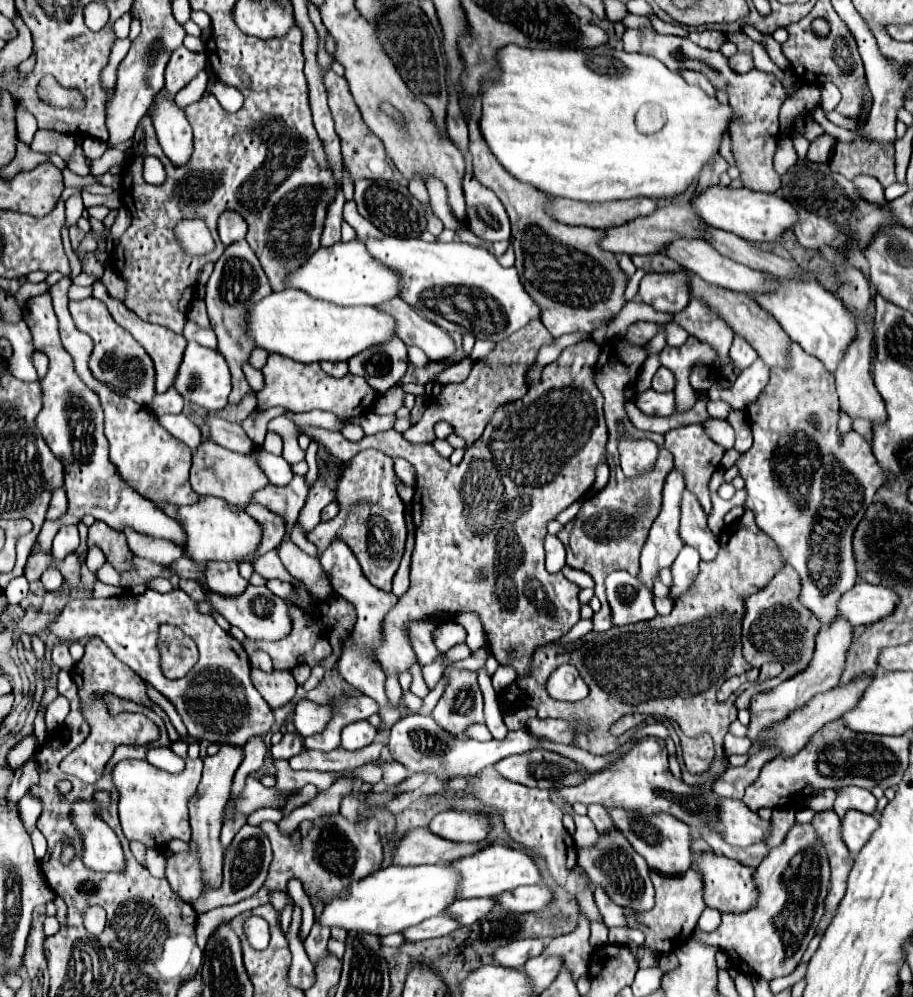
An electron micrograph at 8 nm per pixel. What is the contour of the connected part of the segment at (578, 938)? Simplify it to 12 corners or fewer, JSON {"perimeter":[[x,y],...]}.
{"perimeter":[[580,914],[578,928],[552,938],[544,952],[566,956],[580,978],[592,954],[590,922]]}

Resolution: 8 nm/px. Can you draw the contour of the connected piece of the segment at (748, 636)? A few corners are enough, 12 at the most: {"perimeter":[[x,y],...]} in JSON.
{"perimeter":[[784,566],[746,600],[744,658],[804,668],[820,630]]}

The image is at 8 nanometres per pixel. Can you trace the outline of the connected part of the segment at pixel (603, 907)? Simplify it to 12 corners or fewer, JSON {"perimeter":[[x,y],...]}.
{"perimeter":[[600,886],[594,898],[604,924],[626,928],[624,908],[616,906]]}

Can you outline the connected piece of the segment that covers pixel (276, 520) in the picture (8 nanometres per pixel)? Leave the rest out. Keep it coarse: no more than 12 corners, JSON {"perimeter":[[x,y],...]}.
{"perimeter":[[256,504],[244,506],[258,518],[264,536],[258,556],[276,548],[286,536],[284,518]]}

